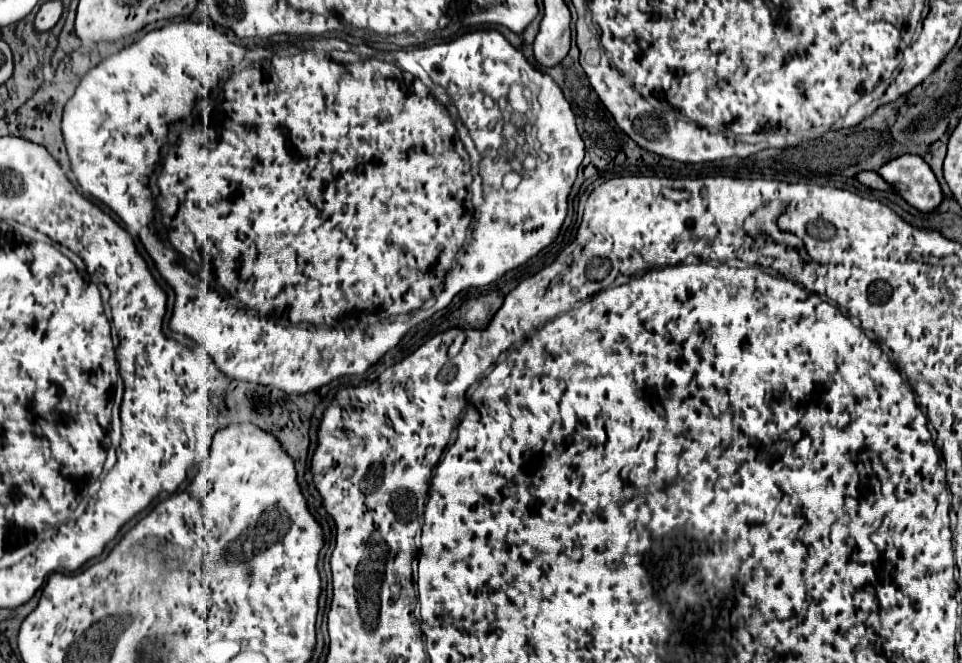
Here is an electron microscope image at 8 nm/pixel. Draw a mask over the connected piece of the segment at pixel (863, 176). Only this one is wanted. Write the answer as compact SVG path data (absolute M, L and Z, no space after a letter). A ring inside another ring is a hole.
M860 171L860 173L856 175L856 179L858 179L862 185L870 187L870 189L892 191L892 189L890 189L890 185L888 185L888 183L884 183L884 181L880 179L880 175L878 175L878 173L874 173L874 171Z

